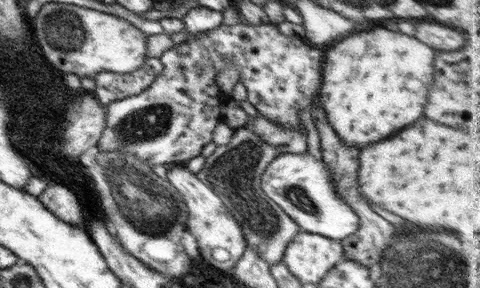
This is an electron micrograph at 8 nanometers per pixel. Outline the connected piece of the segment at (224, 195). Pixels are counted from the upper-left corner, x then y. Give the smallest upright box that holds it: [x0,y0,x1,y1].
[197,126,300,265]

